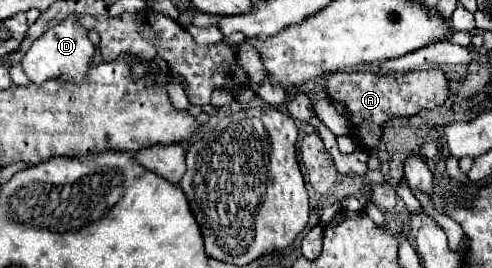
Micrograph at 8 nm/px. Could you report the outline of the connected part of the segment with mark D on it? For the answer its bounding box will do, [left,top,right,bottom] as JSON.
[21,16,95,84]

